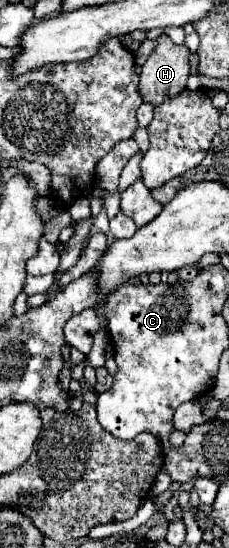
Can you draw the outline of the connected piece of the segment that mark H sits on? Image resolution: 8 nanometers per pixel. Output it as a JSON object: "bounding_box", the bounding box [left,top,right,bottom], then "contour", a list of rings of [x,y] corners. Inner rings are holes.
{"bounding_box":[138,36,190,106],"contour":[[[168,36],[158,38],[156,50],[148,56],[140,72],[138,92],[142,102],[160,106],[166,98],[178,96],[186,90],[190,76],[190,50],[174,44]]]}

